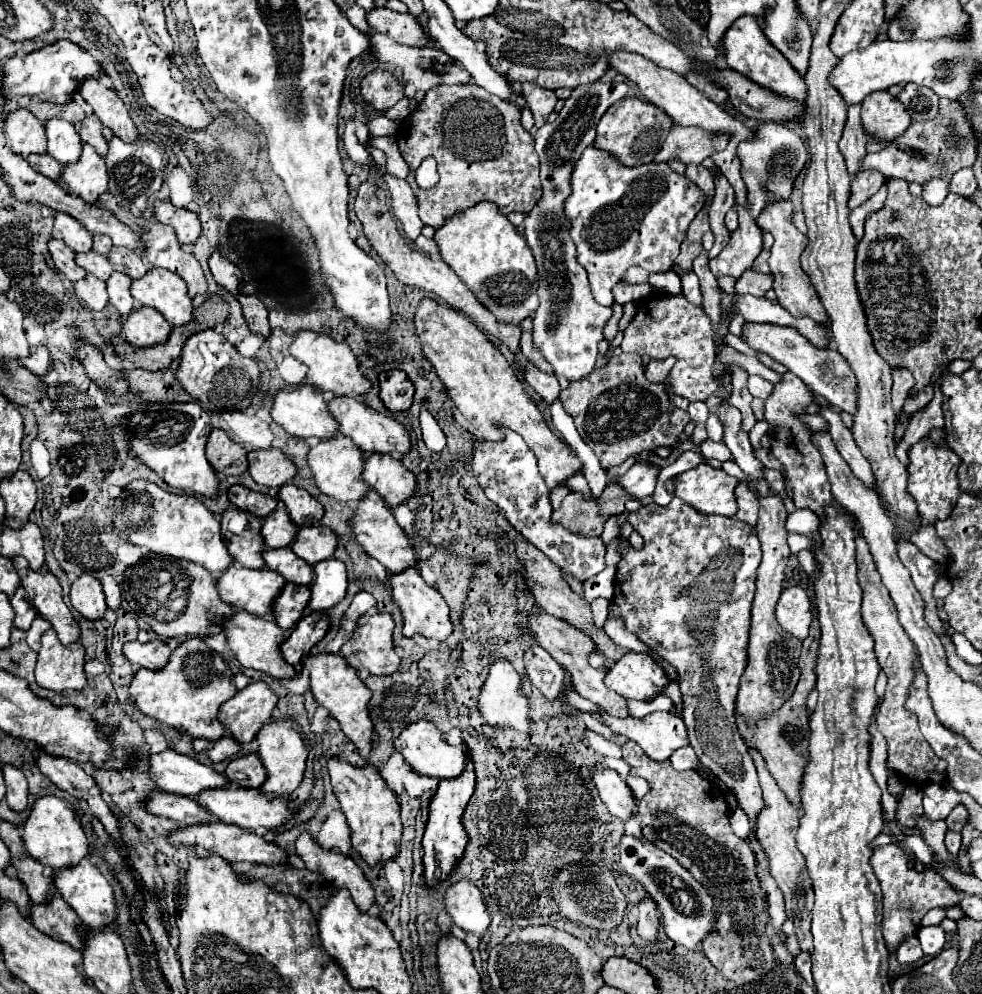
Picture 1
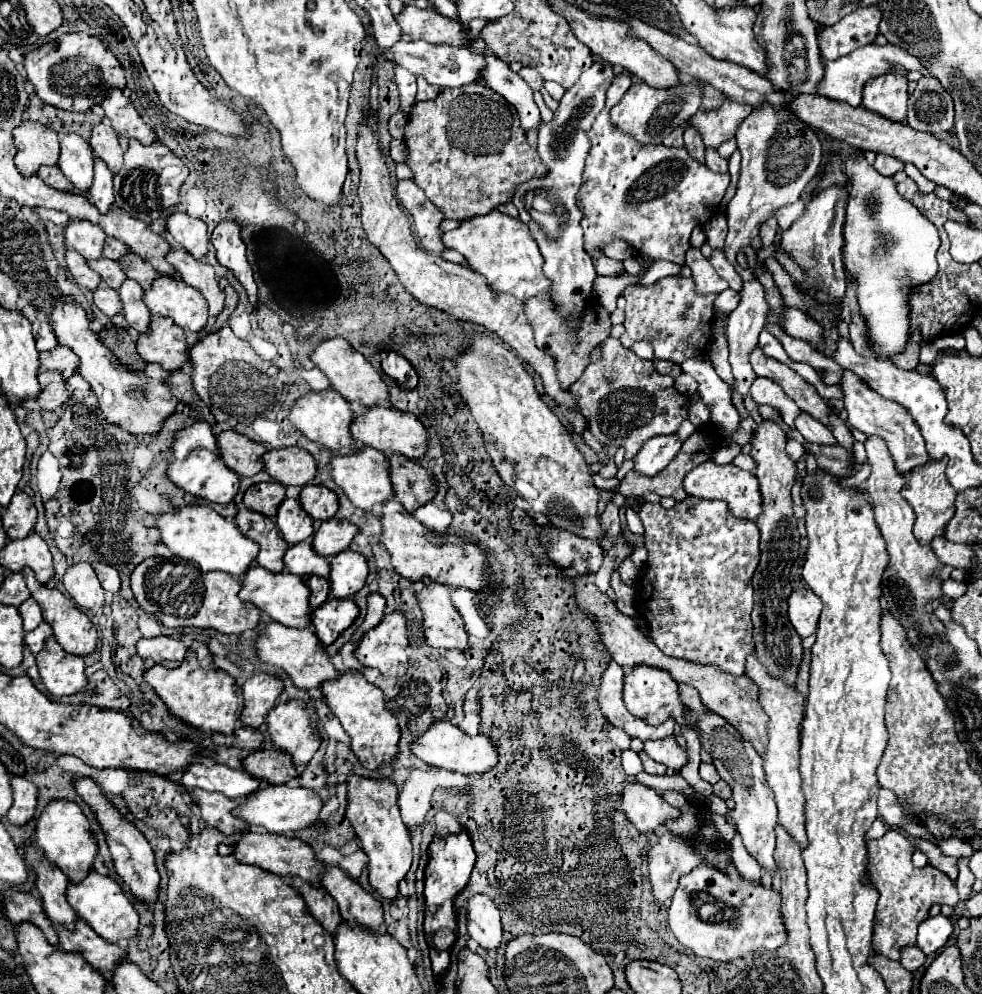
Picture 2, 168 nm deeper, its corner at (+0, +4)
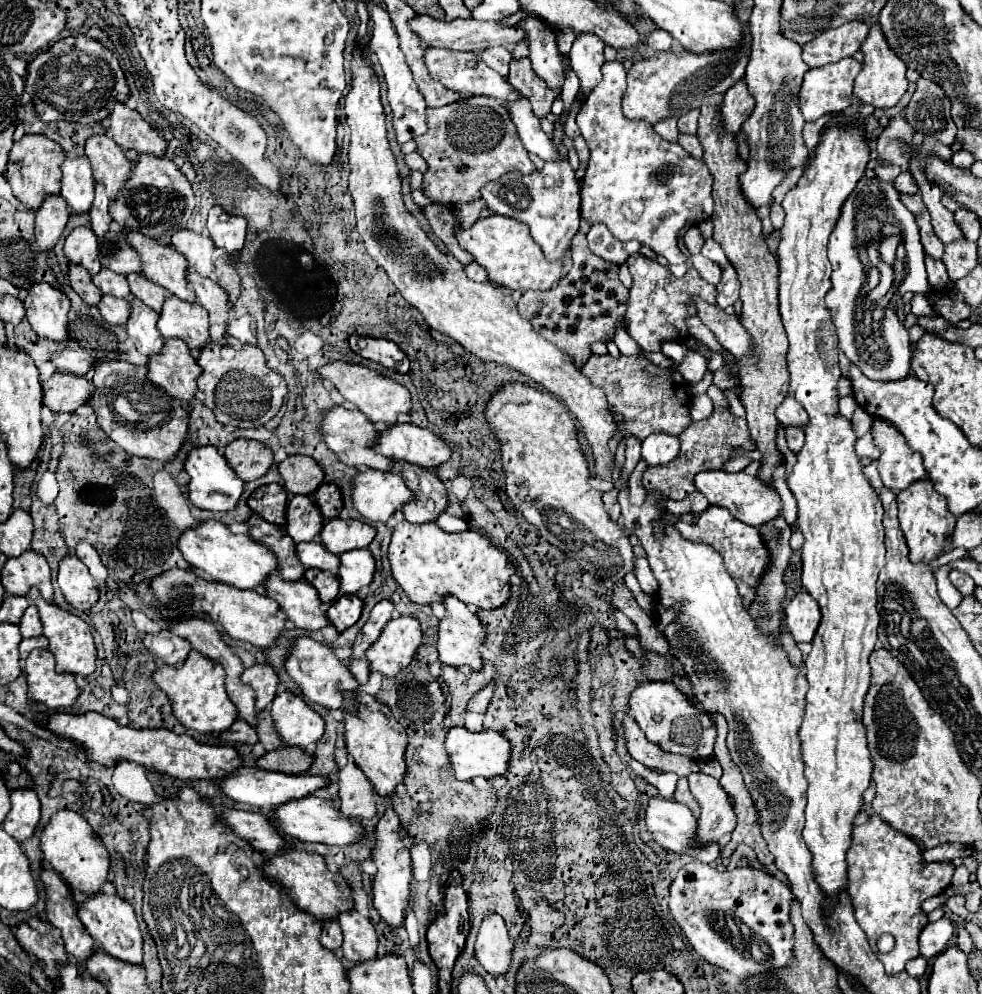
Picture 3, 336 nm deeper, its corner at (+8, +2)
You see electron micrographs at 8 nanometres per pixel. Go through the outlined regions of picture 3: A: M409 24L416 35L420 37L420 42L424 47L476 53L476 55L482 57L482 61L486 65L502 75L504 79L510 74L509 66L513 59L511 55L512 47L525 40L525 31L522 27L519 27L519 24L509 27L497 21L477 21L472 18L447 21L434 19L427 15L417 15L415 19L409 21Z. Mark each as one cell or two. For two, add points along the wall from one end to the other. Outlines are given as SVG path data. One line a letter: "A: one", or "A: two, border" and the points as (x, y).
A: two, border (510, 49), (497, 44), (489, 46), (480, 55)

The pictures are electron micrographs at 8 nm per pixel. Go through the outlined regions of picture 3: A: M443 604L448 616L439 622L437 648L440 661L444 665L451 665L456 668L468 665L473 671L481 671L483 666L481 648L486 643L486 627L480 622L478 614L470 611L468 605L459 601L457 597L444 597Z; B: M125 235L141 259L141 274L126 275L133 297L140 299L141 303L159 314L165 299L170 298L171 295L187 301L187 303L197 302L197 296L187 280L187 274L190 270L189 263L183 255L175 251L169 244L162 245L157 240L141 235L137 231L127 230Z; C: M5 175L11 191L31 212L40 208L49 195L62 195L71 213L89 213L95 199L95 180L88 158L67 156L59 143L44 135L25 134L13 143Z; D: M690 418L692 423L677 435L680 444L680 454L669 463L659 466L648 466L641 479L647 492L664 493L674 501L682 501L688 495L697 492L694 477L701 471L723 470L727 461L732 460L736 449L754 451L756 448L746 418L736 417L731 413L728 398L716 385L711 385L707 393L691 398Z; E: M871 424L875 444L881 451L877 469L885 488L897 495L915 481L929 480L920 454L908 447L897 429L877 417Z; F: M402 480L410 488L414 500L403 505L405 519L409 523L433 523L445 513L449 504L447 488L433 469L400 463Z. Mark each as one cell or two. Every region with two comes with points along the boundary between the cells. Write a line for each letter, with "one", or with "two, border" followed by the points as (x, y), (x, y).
A: one
B: two, border (140, 274), (143, 274), (157, 285), (162, 286), (171, 294)
C: two, border (67, 156), (60, 168), (62, 173), (60, 193)
D: two, border (707, 393), (712, 402), (712, 411), (704, 418), (693, 420)
E: one
F: one

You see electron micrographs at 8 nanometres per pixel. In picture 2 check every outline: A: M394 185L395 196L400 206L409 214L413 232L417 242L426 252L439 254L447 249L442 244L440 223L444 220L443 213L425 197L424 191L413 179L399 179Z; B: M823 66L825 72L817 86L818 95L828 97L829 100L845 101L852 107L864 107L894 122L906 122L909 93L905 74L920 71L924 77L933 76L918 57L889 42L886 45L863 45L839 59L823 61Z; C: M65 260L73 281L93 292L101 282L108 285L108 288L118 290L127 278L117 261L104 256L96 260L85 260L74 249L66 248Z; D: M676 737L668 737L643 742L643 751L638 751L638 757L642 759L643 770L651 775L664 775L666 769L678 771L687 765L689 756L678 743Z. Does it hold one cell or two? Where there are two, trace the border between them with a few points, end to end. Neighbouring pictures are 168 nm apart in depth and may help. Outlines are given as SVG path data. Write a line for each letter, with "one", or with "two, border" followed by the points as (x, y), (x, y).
A: one
B: two, border (906, 72), (897, 65), (889, 73), (871, 78), (863, 86), (861, 105)
C: two, border (86, 260), (85, 262), (99, 276), (101, 281)
D: two, border (643, 751), (655, 760), (667, 767)

